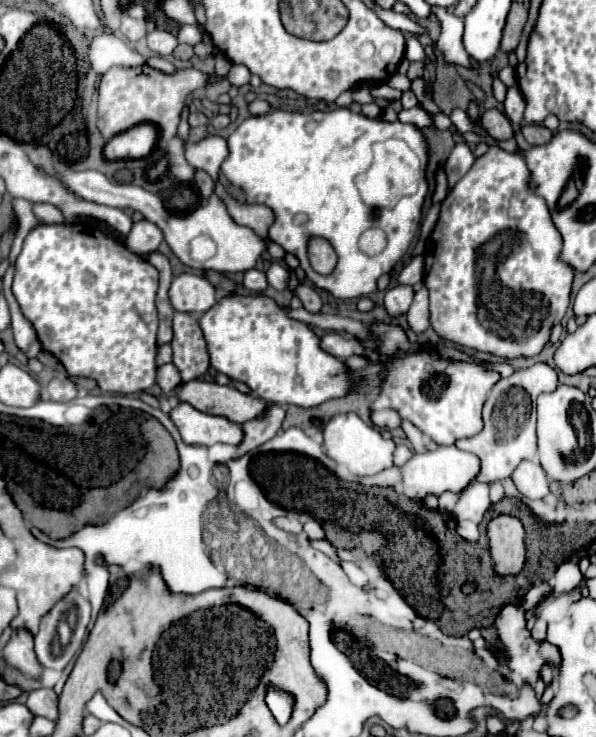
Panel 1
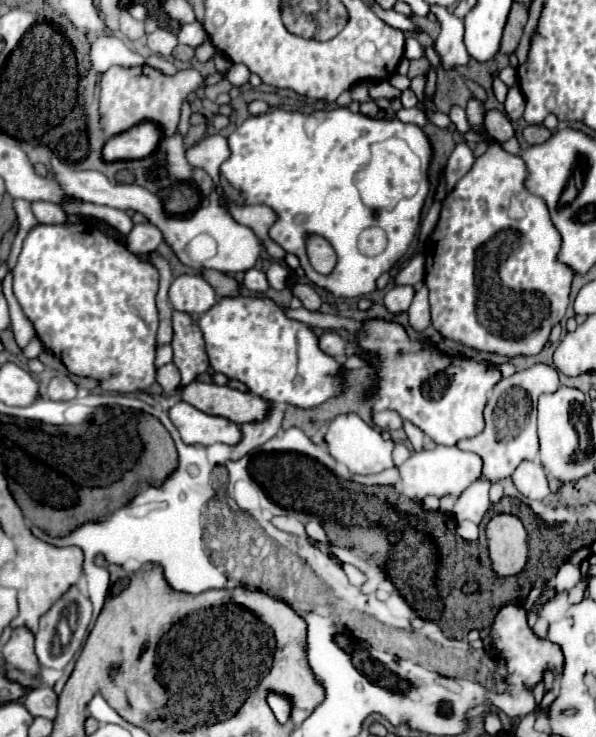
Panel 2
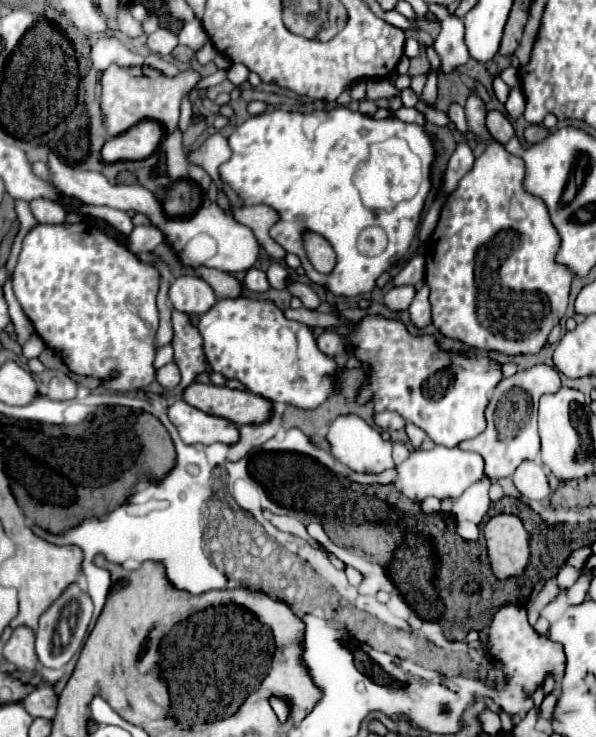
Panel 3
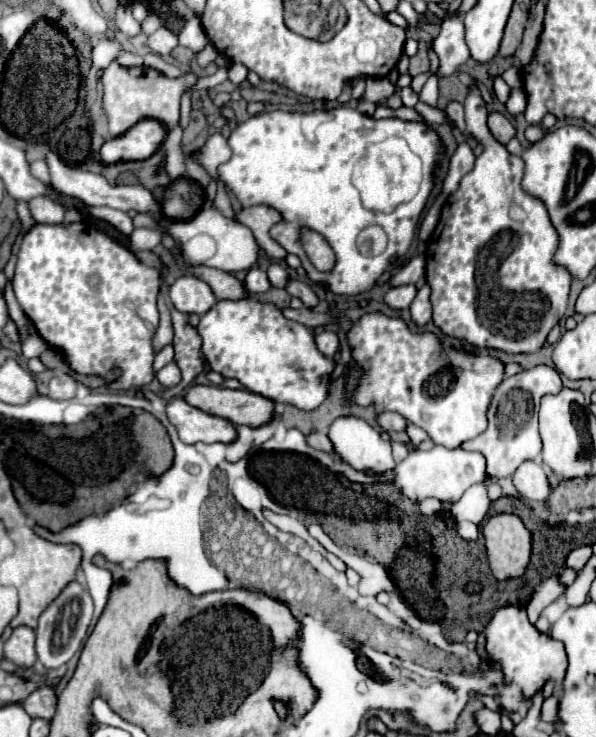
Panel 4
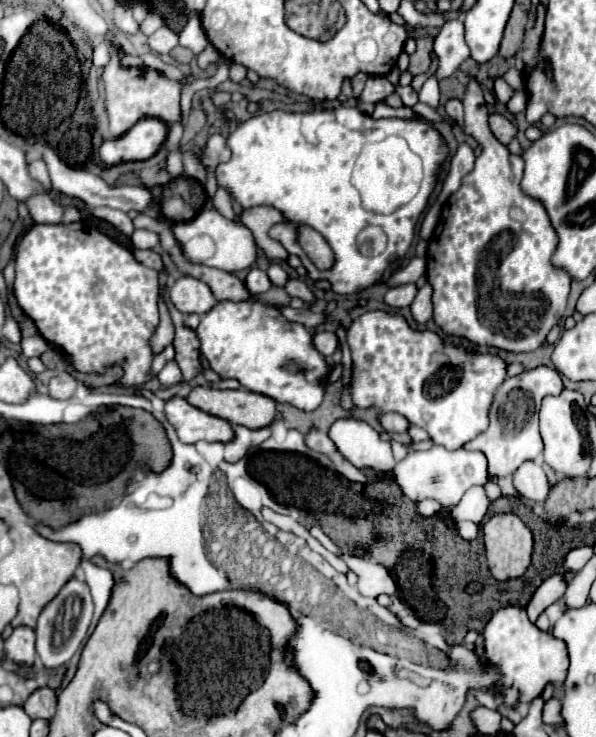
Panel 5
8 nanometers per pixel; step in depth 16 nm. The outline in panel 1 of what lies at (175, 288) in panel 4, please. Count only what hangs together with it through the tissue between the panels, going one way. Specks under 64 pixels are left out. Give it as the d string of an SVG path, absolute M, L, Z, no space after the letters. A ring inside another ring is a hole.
M184 272L172 280L170 302L178 312L204 314L216 304L216 288L208 282L208 278Z

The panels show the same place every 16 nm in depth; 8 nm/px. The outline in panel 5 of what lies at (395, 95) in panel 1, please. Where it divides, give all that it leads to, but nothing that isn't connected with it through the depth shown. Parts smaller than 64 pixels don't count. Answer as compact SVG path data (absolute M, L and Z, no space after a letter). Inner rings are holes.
M370 76L366 80L366 86L364 86L364 92L362 96L358 98L358 102L382 102L386 100L396 88L388 82L388 78L384 76Z

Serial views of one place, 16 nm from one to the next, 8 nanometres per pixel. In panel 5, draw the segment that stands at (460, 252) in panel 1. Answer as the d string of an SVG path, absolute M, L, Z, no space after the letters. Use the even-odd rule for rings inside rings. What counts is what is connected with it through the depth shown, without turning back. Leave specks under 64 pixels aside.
M472 78L470 84L468 84L468 90L466 90L466 96L464 96L464 124L466 124L466 132L470 136L474 136L480 146L484 148L482 154L476 158L476 166L470 174L466 174L462 178L462 184L460 188L446 200L444 208L442 208L442 216L440 216L440 222L432 234L432 238L428 240L428 252L426 252L426 278L428 278L428 284L432 284L432 304L434 304L434 322L436 326L442 328L442 332L446 332L448 336L456 336L456 338L464 338L476 346L490 346L490 348L498 348L498 350L504 350L504 352L534 352L538 350L550 328L554 324L558 324L558 320L562 318L564 310L566 310L566 302L568 302L568 294L571 290L572 278L568 272L564 270L558 270L554 264L552 264L552 254L556 252L556 246L558 246L558 236L556 236L556 230L552 228L550 220L548 220L548 212L544 208L544 204L540 204L540 200L528 196L522 192L520 188L520 180L524 176L524 160L520 156L514 156L508 152L508 148L504 144L500 144L492 130L488 128L488 108L486 108L486 102L482 98L482 90L478 86L478 82Z

